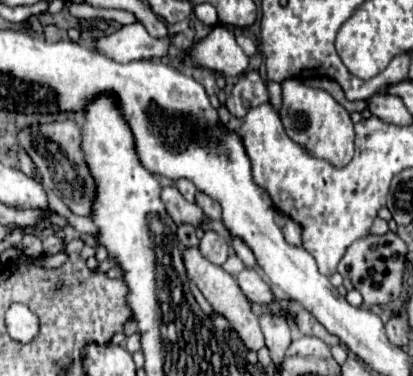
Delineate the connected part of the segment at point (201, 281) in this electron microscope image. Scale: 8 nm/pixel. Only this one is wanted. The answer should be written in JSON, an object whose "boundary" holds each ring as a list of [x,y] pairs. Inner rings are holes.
{"boundary":[[[186,248],[186,252],[184,252],[184,264],[186,264],[188,278],[200,288],[200,292],[202,292],[204,298],[210,302],[210,306],[212,306],[218,314],[222,314],[222,316],[232,324],[232,328],[238,332],[238,336],[240,336],[242,342],[246,344],[246,348],[250,350],[250,346],[260,346],[262,330],[260,330],[258,318],[252,314],[246,296],[240,292],[240,288],[238,288],[238,284],[236,284],[236,278],[230,276],[228,272],[224,272],[222,266],[216,266],[216,264],[212,264],[212,262],[208,262],[208,260],[198,252],[198,248]]]}

